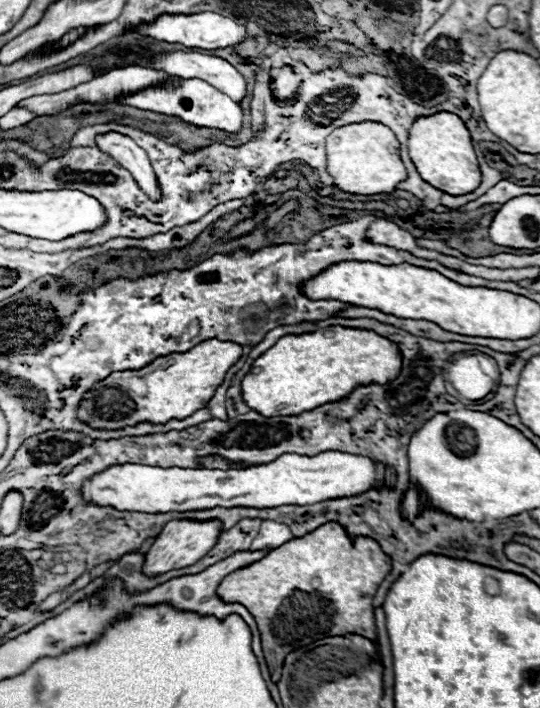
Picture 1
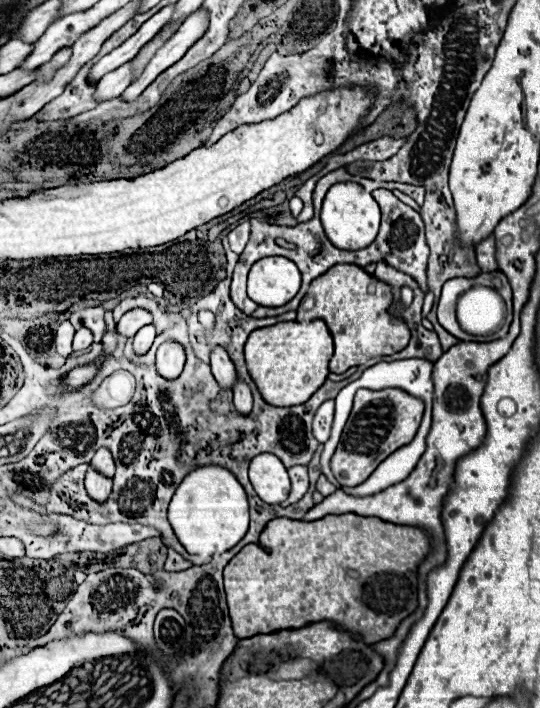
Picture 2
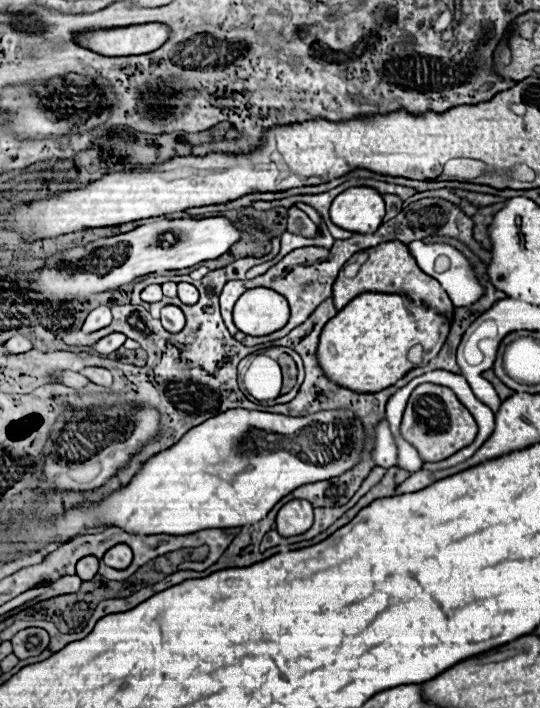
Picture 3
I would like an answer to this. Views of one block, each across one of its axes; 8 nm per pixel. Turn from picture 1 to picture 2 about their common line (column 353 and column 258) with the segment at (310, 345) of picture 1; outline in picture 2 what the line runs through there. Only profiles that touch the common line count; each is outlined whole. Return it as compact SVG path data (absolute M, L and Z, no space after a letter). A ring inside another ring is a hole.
M322 320L312 322L278 322L254 330L244 344L248 374L258 386L262 398L272 406L304 404L326 380L332 358L332 336Z

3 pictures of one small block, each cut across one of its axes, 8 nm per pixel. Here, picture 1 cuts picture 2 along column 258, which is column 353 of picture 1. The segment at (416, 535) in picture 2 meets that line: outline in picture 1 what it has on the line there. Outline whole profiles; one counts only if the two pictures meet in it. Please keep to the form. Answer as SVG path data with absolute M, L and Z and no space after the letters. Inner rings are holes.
M330 522L304 538L288 540L262 560L228 574L218 586L218 594L224 602L240 602L250 610L262 636L268 668L282 668L282 660L292 648L320 638L350 632L376 640L372 598L390 568L392 560L376 540L368 536L350 540L338 522ZM312 578L320 578L318 588L312 586Z

